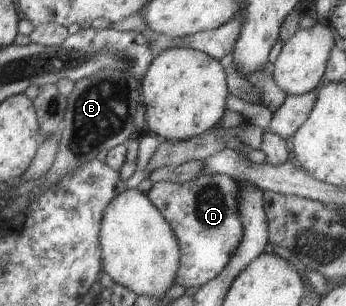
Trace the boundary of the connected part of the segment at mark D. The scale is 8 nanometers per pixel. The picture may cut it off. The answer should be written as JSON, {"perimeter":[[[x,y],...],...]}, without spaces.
{"perimeter":[[[203,174],[180,184],[156,183],[146,196],[177,238],[179,266],[173,284],[197,288],[215,278],[229,262],[243,234],[238,214],[238,182],[226,175]]]}

